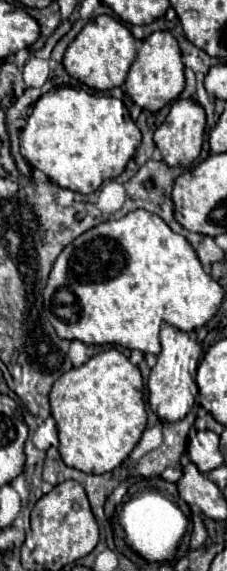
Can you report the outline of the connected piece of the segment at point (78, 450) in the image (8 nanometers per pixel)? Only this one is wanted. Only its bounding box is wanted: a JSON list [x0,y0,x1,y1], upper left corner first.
[50,347,146,475]

